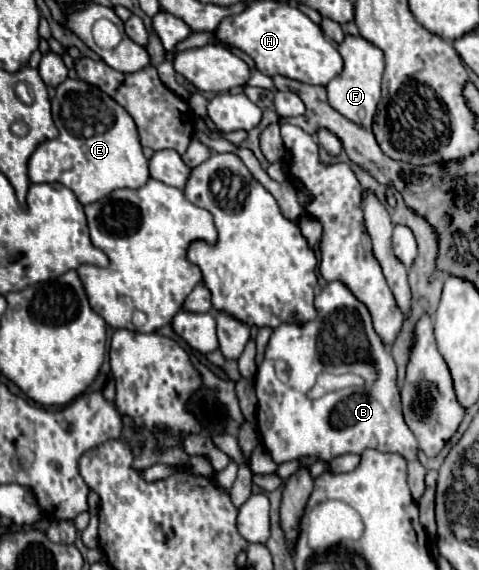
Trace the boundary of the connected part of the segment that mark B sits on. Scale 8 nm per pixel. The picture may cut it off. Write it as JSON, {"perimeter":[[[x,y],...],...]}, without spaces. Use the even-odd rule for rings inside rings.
{"perimeter":[[[341,282],[327,284],[317,296],[315,296],[315,308],[319,316],[313,322],[283,322],[277,326],[267,342],[263,362],[257,368],[255,374],[255,392],[259,400],[257,408],[257,424],[259,434],[265,444],[267,438],[267,450],[273,456],[277,464],[297,460],[301,456],[315,456],[325,462],[331,462],[337,456],[343,454],[361,454],[365,448],[375,448],[381,452],[399,452],[407,460],[417,460],[417,440],[411,434],[409,426],[405,424],[401,416],[401,400],[399,400],[399,388],[397,388],[397,368],[389,354],[389,350],[383,346],[379,334],[375,334],[371,316],[367,308],[349,292],[349,288]],[[273,360],[285,360],[289,366],[287,378],[281,380],[275,372]],[[319,374],[357,374],[361,380],[365,380],[365,388],[349,386],[343,390],[329,392],[321,398],[307,398],[307,392],[315,386]]]}

